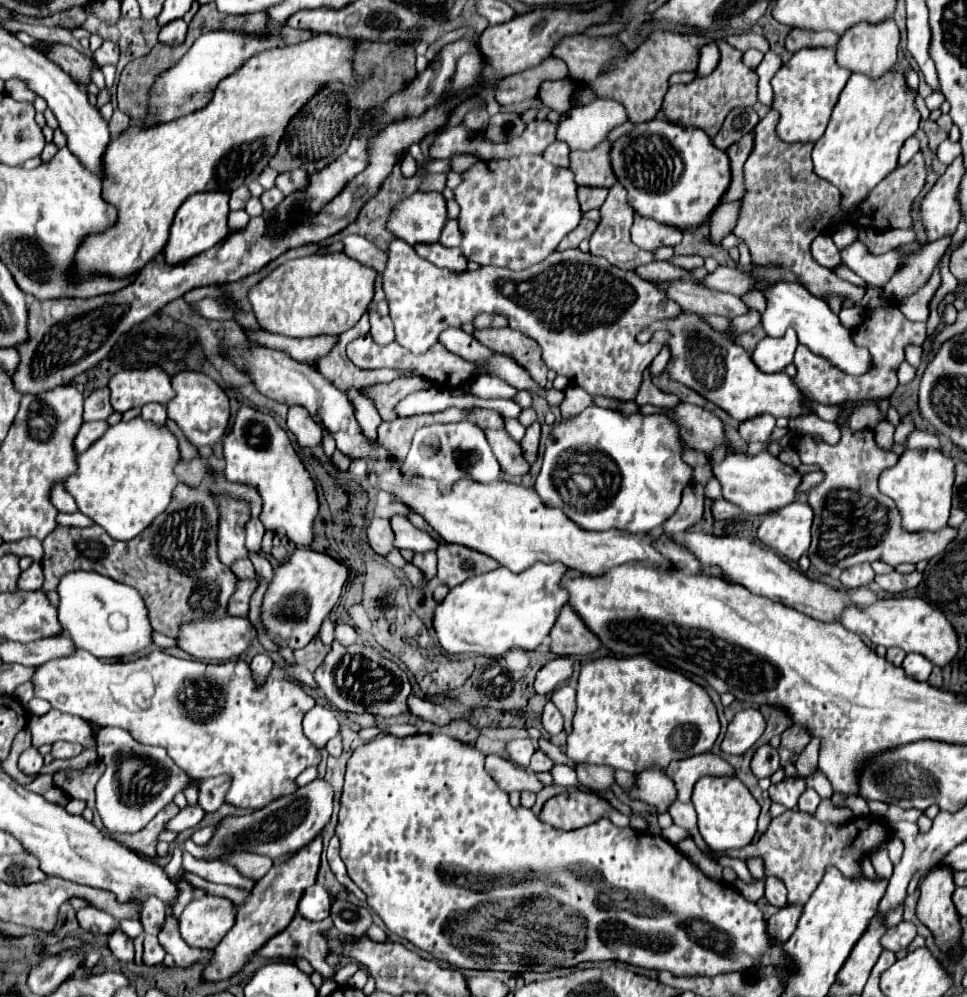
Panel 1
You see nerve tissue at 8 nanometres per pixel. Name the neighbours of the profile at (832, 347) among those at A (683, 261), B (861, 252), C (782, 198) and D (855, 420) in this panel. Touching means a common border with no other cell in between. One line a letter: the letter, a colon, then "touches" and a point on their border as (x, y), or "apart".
A: apart
B: apart
C: touches (810, 292)
D: apart

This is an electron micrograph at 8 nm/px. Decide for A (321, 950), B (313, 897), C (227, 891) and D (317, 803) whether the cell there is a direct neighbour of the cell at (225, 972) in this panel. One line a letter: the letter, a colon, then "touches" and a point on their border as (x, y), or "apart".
A: touches (276, 933)
B: touches (301, 896)
C: touches (245, 899)
D: touches (307, 844)

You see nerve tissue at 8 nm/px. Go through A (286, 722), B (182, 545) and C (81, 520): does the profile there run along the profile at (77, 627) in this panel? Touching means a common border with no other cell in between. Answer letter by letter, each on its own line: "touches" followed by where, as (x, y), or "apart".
A: touches (94, 654)
B: touches (116, 581)
C: apart

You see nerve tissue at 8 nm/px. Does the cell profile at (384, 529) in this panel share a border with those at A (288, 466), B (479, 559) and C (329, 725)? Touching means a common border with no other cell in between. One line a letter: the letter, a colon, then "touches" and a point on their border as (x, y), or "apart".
A: apart
B: apart
C: apart

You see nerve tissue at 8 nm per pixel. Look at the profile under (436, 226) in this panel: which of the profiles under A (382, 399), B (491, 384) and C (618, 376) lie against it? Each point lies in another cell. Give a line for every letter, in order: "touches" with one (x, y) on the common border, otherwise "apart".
A: apart
B: apart
C: touches (404, 240)

